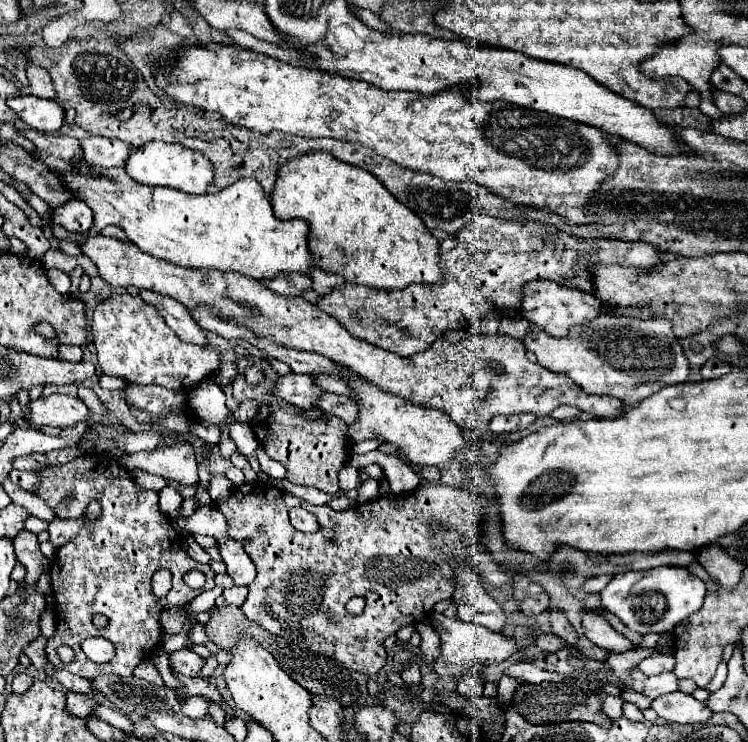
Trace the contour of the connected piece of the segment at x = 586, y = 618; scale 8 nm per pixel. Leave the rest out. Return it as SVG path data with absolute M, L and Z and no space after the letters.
M584 611L582 613L582 629L584 635L598 647L610 651L610 653L624 653L634 649L634 643L630 639L626 639L624 635L620 635L604 617L594 615Z

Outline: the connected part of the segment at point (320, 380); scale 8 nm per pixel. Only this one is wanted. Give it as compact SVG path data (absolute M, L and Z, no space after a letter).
M316 374L311 376L315 379L316 384L319 385L324 391L336 393L338 395L351 395L350 388L345 385L345 382L338 380L333 376L326 374Z

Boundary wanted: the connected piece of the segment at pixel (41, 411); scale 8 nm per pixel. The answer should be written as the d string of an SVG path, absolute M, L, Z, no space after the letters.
M54 393L28 403L28 415L24 421L30 427L72 427L88 415L86 405L78 397Z

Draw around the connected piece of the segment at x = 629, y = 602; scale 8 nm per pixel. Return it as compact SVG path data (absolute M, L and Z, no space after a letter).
M656 567L648 571L626 571L614 575L610 583L600 591L602 607L614 613L628 629L646 633L672 631L678 621L690 617L704 603L706 585L702 579L692 575L686 567Z

